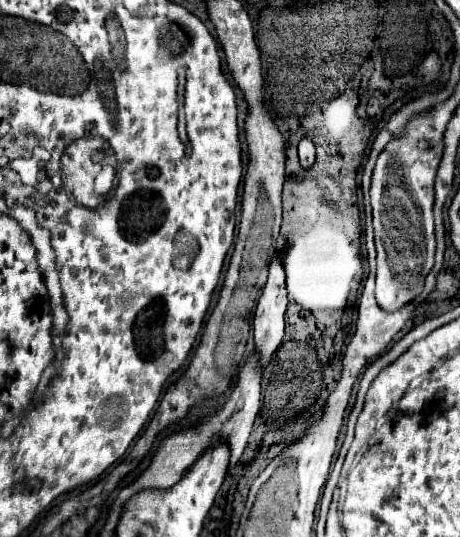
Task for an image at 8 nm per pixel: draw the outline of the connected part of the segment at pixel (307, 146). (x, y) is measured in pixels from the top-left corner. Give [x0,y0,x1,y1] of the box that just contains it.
[298,137,316,169]

